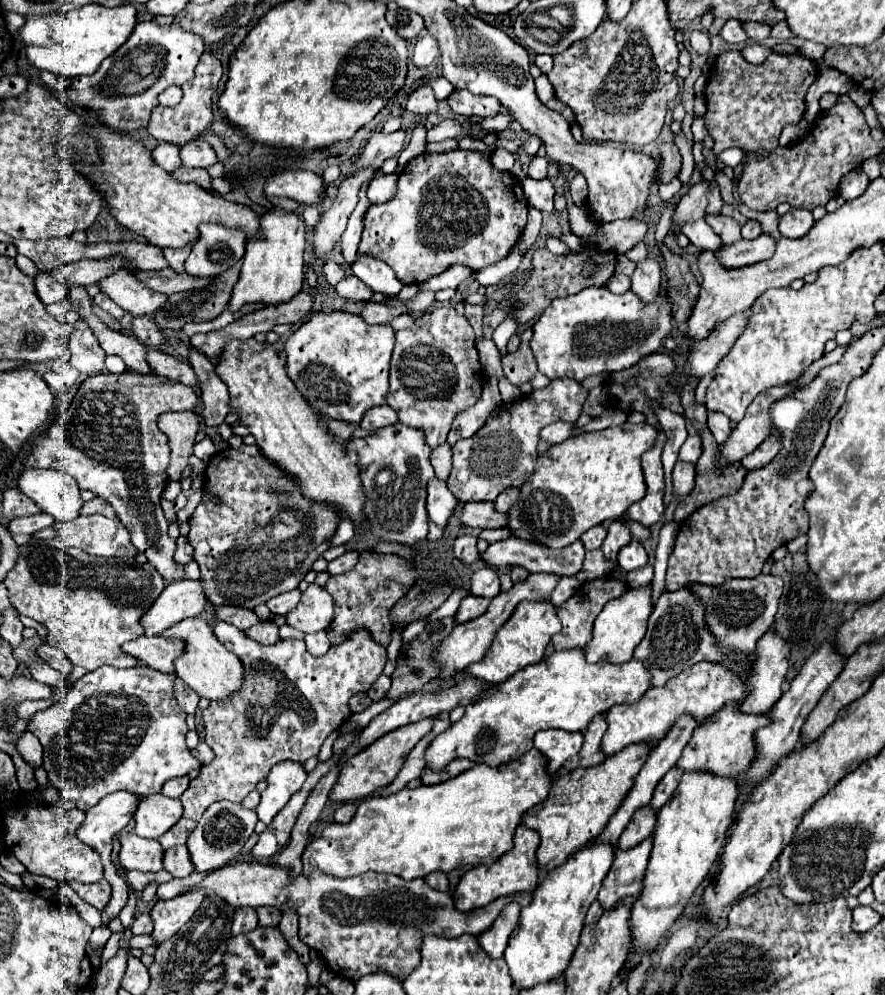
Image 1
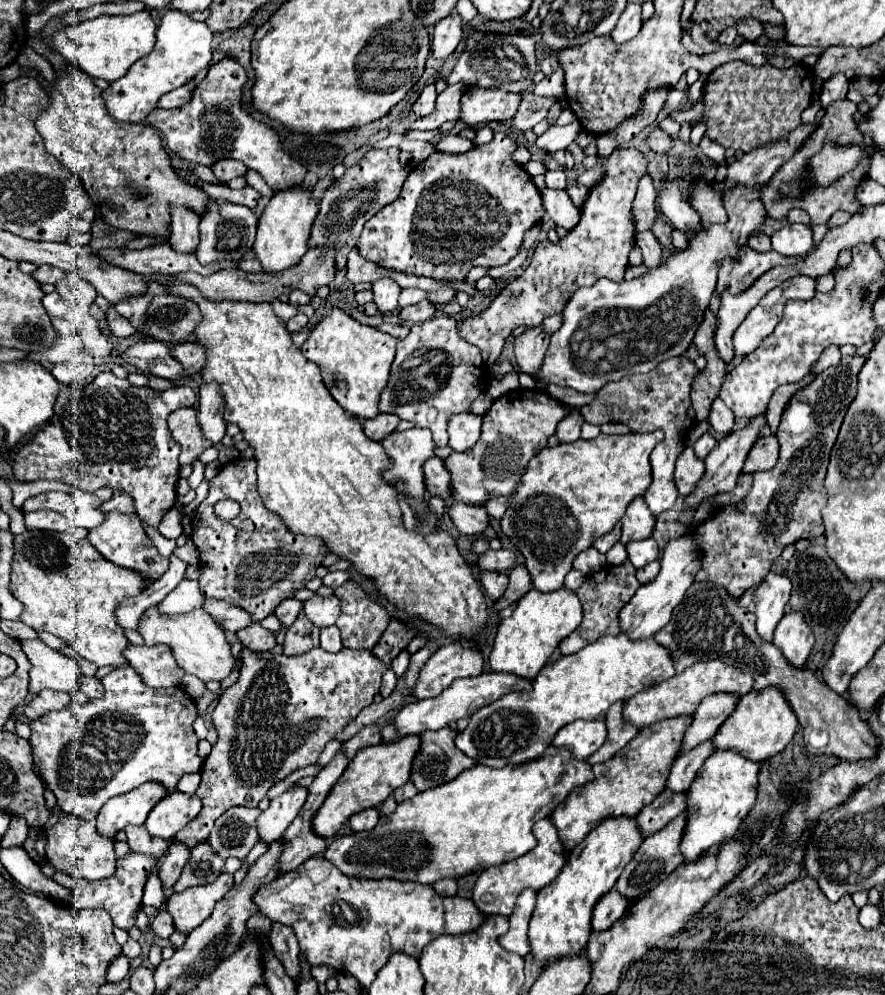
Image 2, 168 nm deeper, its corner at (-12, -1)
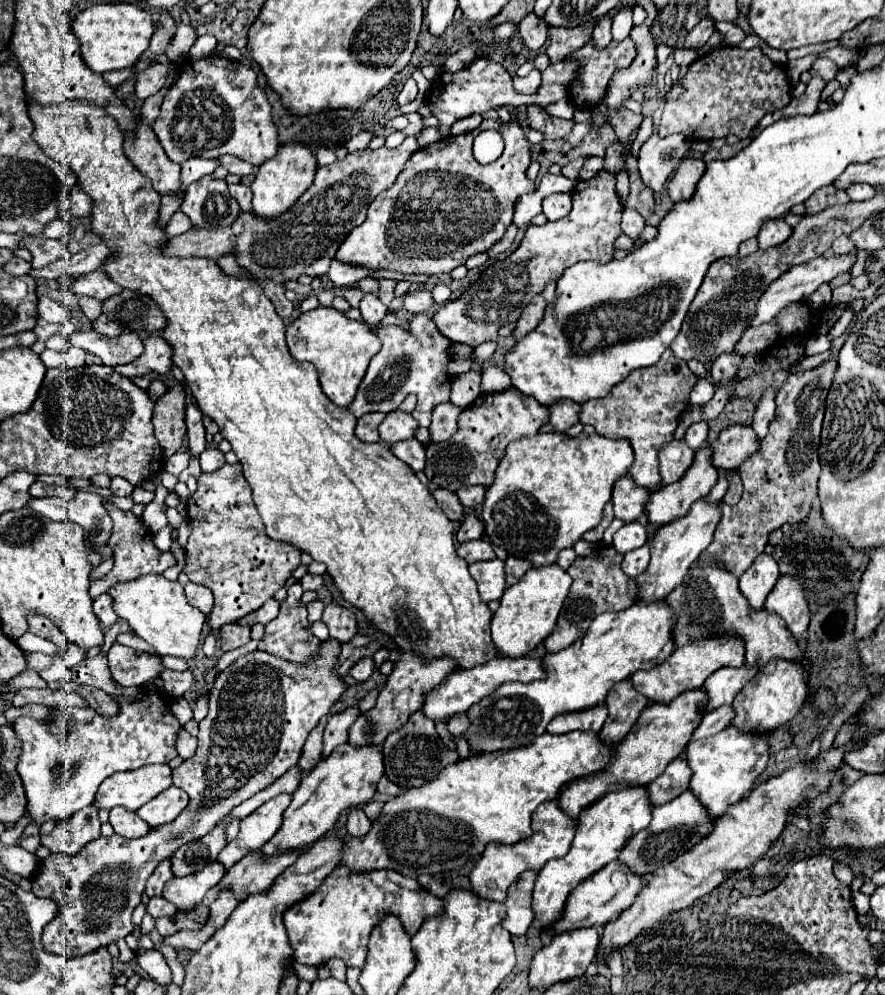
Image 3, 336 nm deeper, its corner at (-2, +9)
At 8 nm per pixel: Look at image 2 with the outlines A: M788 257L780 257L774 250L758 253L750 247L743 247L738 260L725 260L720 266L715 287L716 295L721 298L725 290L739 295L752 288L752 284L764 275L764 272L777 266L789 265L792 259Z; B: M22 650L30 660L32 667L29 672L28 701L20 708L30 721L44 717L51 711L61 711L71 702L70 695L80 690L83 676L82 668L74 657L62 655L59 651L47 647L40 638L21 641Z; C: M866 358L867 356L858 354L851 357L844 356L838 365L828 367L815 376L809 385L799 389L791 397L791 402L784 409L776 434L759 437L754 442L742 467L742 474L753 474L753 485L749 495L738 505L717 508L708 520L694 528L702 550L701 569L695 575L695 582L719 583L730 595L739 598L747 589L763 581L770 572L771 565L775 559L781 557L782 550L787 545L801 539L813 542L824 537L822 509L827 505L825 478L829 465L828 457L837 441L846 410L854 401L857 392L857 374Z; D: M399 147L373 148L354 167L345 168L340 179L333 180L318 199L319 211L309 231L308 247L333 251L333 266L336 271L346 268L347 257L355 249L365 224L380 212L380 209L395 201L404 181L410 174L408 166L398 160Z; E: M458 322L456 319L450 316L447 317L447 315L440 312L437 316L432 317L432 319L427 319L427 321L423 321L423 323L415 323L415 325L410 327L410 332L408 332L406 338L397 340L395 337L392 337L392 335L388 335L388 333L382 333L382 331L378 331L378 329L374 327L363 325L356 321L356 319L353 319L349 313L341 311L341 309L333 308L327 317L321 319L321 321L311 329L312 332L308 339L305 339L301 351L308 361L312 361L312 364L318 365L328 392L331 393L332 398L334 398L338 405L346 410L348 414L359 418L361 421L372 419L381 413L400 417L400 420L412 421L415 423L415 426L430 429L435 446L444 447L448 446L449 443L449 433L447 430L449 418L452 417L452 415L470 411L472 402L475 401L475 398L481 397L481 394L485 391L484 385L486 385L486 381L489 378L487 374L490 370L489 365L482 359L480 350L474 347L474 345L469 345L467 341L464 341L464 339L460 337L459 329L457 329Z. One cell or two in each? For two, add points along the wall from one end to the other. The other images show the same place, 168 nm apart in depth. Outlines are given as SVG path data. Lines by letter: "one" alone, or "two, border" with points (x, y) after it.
A: one
B: two, border (70, 694), (60, 690), (43, 689), (29, 697)
C: two, border (775, 434), (778, 443), (778, 458), (776, 462), (771, 468), (757, 471), (753, 474)
D: one
E: two, border (397, 340), (388, 380), (378, 393), (379, 398), (376, 402), (376, 409), (379, 413)

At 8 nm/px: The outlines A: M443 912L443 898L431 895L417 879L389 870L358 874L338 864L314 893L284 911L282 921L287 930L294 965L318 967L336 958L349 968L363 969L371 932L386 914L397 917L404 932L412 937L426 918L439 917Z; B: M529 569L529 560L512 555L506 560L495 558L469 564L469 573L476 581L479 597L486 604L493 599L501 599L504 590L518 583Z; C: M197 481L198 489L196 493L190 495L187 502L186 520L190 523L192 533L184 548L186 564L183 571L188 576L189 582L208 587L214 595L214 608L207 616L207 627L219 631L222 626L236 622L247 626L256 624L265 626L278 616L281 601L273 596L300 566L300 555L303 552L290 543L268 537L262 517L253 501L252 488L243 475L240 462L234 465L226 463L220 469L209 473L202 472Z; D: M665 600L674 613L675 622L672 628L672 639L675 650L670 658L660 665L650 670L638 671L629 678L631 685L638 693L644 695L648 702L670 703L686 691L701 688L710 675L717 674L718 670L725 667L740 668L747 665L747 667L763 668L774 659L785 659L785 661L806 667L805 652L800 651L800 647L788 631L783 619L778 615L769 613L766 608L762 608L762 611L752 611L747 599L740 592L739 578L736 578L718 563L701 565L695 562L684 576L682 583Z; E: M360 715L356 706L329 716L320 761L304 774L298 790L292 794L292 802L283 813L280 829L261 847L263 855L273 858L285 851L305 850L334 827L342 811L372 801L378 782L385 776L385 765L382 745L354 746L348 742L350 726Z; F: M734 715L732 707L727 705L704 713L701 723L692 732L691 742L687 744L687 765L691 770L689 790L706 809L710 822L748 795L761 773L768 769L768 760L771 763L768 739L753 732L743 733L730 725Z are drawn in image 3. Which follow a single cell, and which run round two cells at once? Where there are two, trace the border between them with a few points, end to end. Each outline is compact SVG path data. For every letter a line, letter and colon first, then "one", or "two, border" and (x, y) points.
A: one
B: two, border (505, 560), (504, 584), (507, 587)
C: two, border (272, 598), (268, 598), (256, 610), (252, 610), (239, 621)
D: two, border (675, 648), (706, 637), (732, 635), (739, 637), (743, 643), (745, 664)
E: two, border (347, 742), (343, 742), (325, 759), (320, 760)
F: two, border (730, 725), (715, 734), (704, 738), (697, 738), (691, 742)

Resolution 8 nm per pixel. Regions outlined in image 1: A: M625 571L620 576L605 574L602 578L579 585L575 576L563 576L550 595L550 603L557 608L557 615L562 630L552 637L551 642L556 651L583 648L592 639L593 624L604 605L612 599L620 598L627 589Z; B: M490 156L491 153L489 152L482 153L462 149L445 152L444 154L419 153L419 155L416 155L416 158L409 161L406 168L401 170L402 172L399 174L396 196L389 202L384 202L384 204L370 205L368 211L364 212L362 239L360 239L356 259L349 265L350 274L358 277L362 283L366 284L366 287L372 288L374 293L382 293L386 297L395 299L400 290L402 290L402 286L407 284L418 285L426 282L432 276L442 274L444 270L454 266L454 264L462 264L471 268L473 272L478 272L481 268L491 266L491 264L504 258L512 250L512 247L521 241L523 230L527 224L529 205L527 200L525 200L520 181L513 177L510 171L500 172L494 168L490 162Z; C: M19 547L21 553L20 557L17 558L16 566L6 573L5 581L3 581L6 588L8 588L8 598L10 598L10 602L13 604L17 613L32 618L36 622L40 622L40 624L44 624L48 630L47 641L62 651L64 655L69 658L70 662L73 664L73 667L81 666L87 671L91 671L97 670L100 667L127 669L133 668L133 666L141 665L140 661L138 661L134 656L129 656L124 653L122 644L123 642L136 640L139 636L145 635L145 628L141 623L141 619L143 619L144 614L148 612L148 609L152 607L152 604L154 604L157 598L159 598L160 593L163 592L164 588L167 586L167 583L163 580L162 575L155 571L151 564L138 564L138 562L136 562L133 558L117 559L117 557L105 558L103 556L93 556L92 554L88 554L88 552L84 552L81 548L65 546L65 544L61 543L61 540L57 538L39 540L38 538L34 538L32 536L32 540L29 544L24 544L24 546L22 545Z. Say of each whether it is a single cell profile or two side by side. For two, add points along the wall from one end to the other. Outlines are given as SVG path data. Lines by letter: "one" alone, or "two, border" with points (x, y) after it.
A: two, border (579, 585), (569, 597), (557, 608)
B: two, border (358, 253), (371, 253), (379, 257), (405, 284)
C: one

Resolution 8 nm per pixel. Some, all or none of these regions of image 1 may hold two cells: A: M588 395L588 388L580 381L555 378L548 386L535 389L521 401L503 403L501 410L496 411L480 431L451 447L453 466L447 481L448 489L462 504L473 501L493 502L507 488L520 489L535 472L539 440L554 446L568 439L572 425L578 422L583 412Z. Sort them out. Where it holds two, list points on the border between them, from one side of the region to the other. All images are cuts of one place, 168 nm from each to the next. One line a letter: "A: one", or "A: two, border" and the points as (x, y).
A: two, border (571, 425), (567, 421), (552, 421), (538, 433), (539, 439)

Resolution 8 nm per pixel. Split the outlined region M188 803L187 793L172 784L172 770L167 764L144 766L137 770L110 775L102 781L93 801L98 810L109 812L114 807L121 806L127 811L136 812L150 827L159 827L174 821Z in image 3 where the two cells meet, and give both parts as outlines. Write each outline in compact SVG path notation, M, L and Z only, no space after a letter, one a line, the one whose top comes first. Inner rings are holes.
M167 764L118 772L102 781L93 804L98 810L107 812L118 806L135 812L171 785L172 770Z
M173 784L135 812L150 827L159 827L159 825L174 821L188 806L188 803L187 793Z

